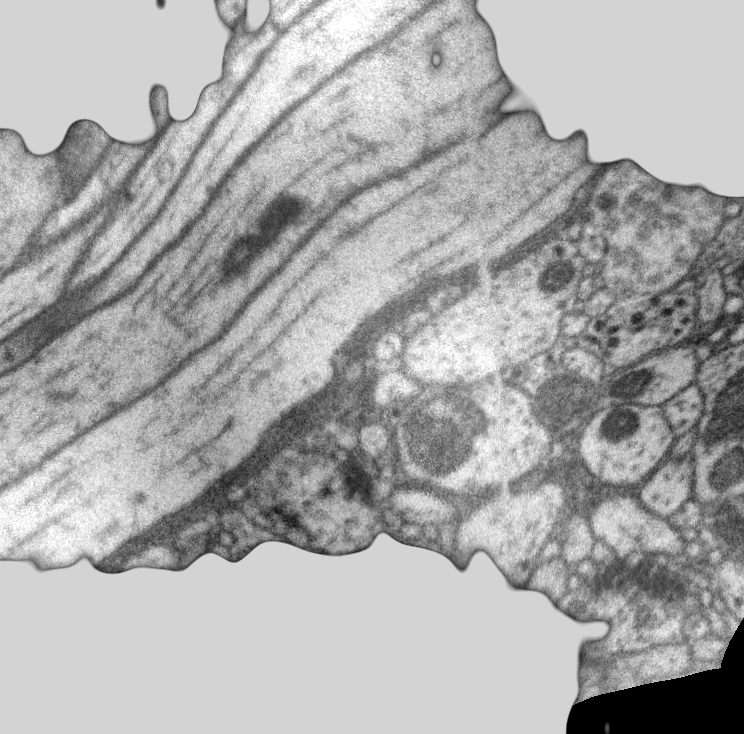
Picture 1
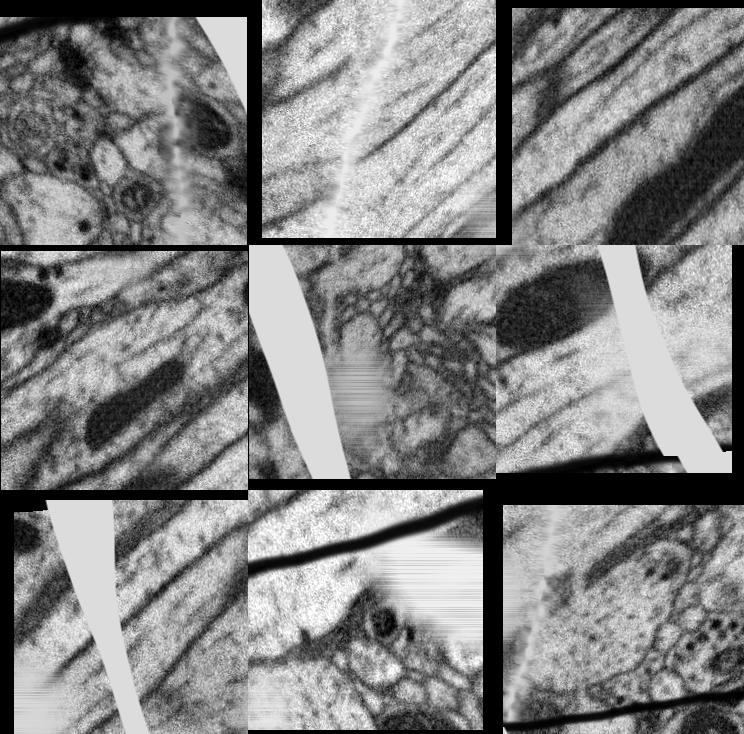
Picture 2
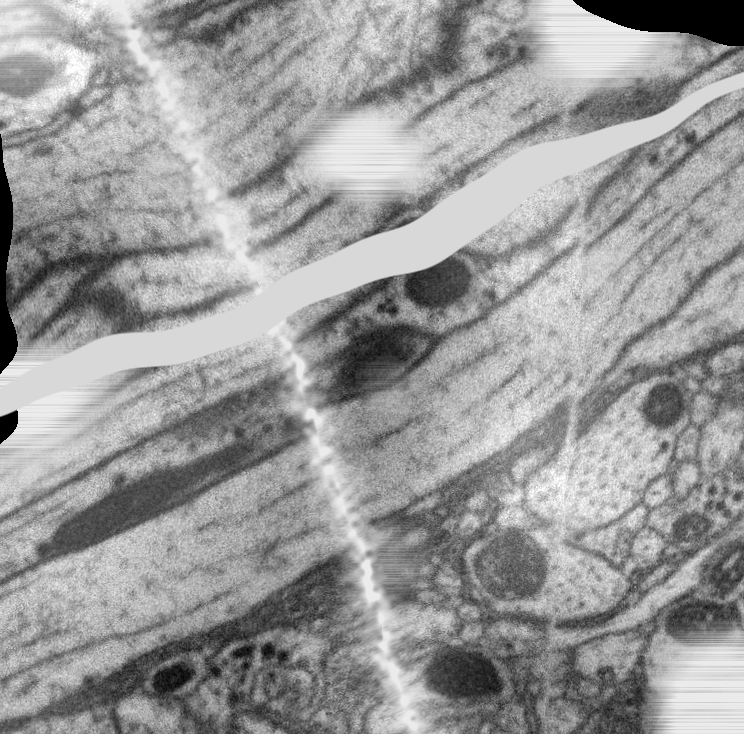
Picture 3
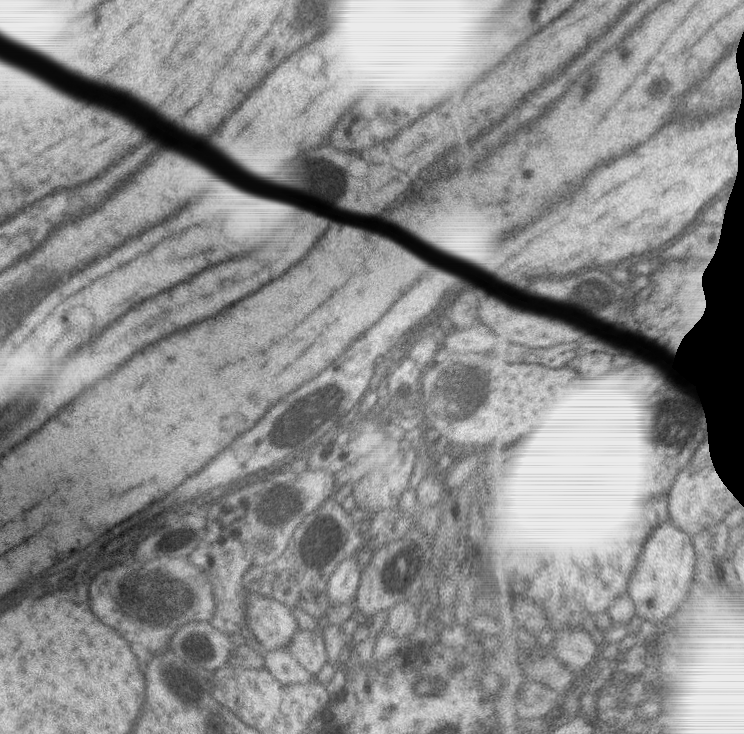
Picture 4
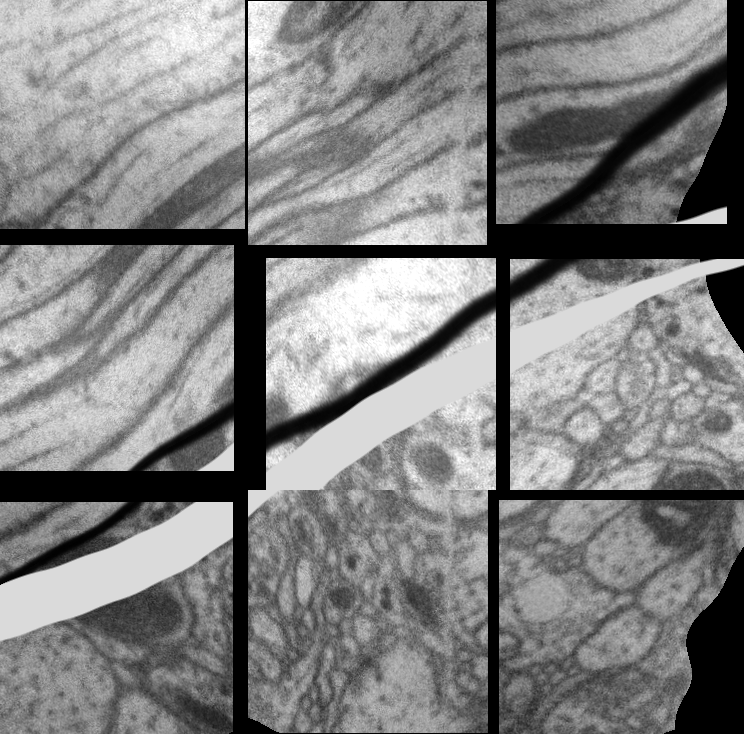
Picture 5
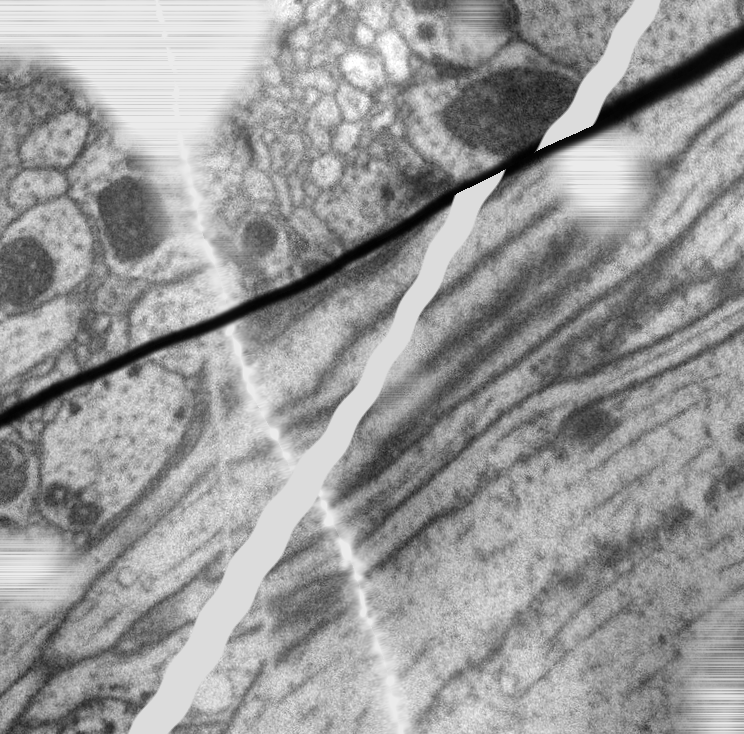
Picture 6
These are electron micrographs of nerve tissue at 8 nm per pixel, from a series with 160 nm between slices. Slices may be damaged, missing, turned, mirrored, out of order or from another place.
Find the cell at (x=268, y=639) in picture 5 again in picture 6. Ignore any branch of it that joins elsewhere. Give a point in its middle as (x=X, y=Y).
(x=368, y=72)

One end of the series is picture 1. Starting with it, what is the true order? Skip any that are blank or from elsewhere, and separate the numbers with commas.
1, 2, 3, 4, 5, 6

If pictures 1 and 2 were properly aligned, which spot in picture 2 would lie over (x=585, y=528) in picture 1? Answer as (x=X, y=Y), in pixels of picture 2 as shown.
(x=406, y=291)

